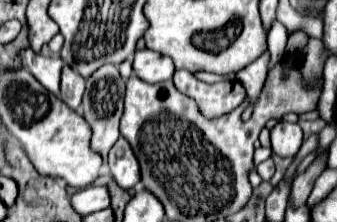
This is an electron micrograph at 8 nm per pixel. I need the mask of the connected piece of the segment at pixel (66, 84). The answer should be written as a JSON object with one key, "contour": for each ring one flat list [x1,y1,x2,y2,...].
{"contour":[[64,66,64,68,62,68,60,98,62,98,72,110,78,110,78,108,80,108,80,100,82,100,84,88,86,88,84,78,82,78,78,72,74,72,70,66]]}

